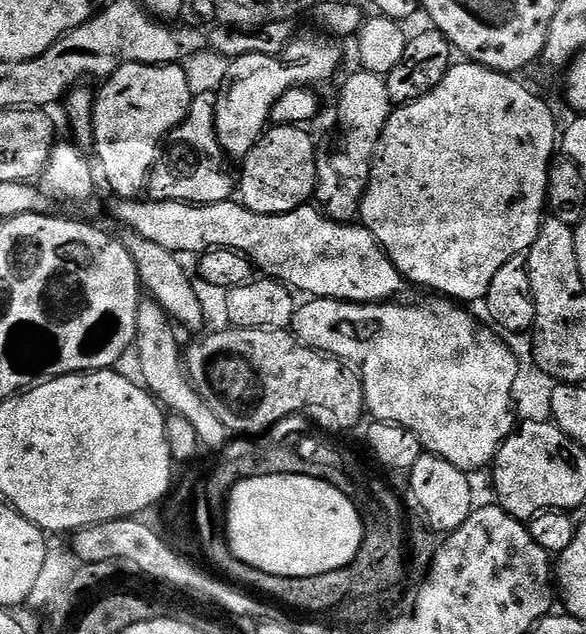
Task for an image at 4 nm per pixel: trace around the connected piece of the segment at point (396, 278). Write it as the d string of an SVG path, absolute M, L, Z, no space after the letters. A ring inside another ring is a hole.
M137 198L134 200L113 199L112 216L129 232L136 232L146 242L162 246L174 254L196 252L203 254L213 248L225 248L231 252L241 252L247 256L265 277L287 284L297 293L305 292L311 298L322 300L346 300L349 304L383 304L395 301L410 288L409 281L394 266L394 262L384 253L384 248L376 241L374 234L359 223L339 224L324 215L319 207L300 208L293 206L288 212L278 214L258 214L245 208L235 199L217 204L183 204L173 200L153 200Z

